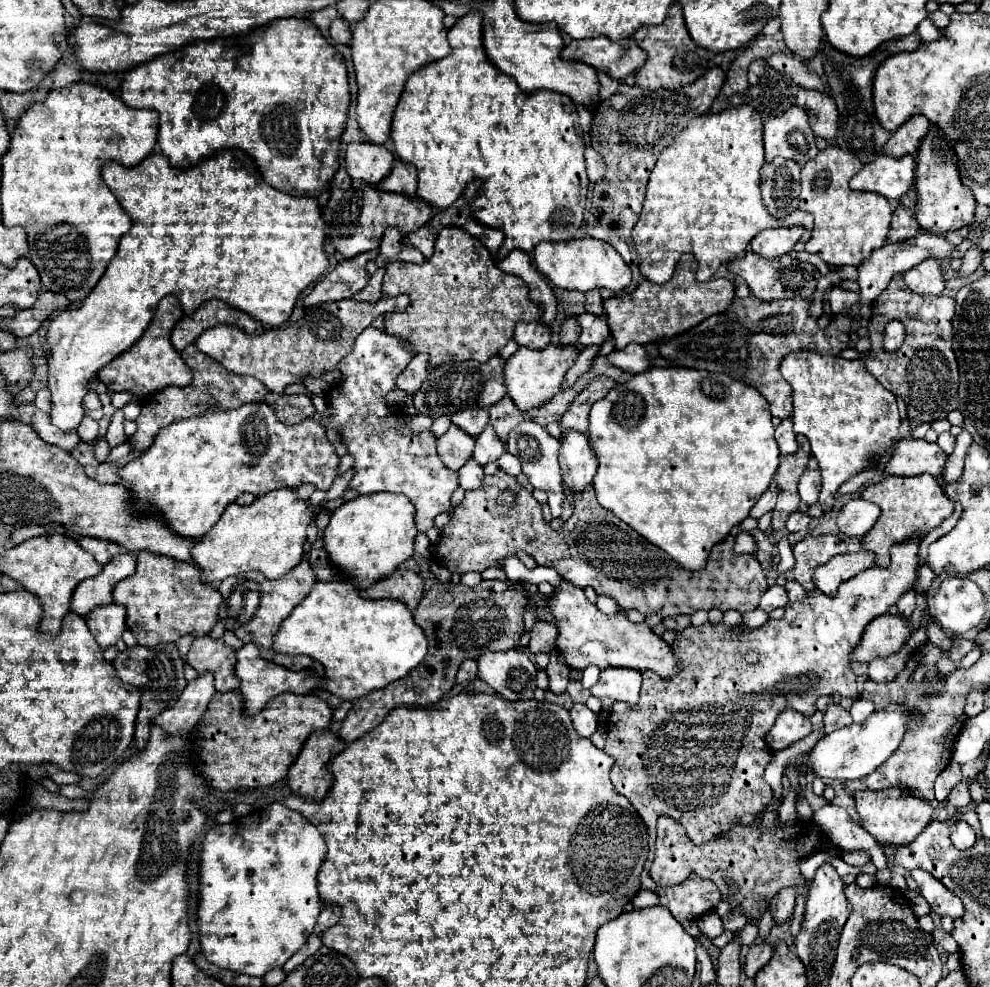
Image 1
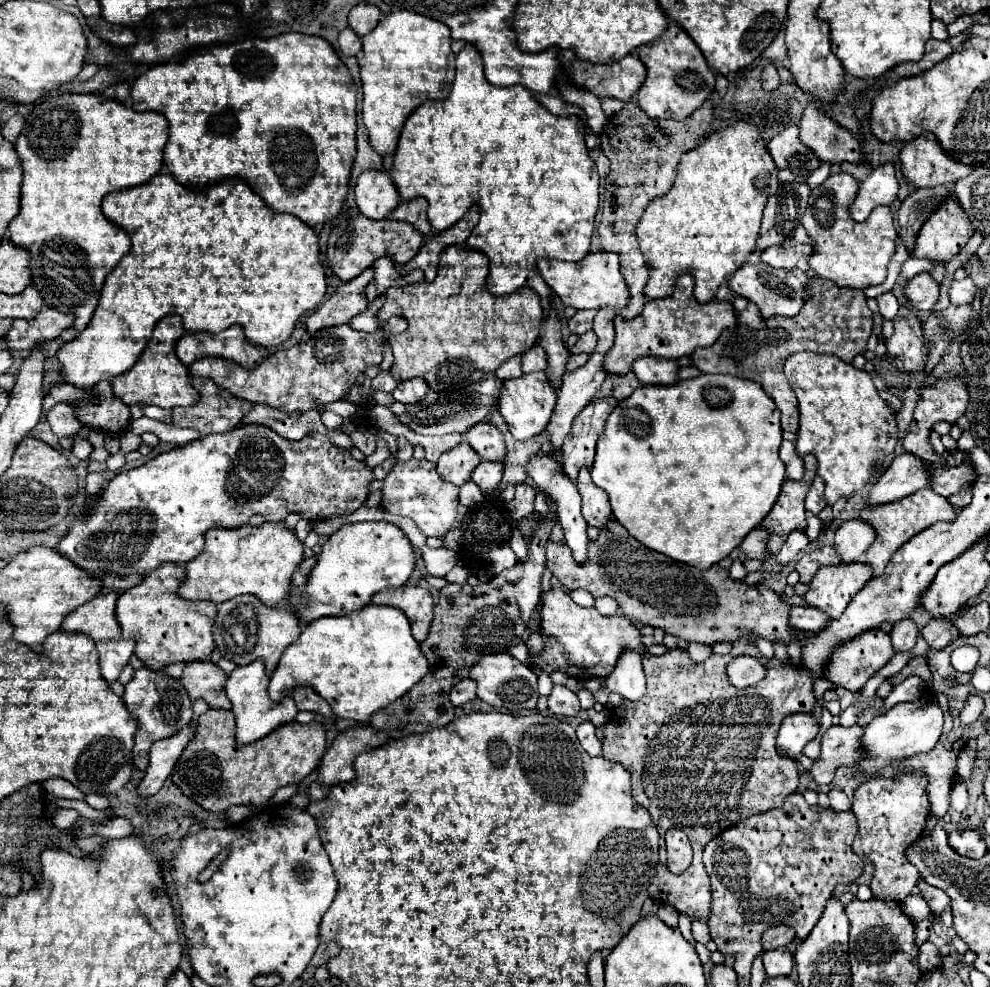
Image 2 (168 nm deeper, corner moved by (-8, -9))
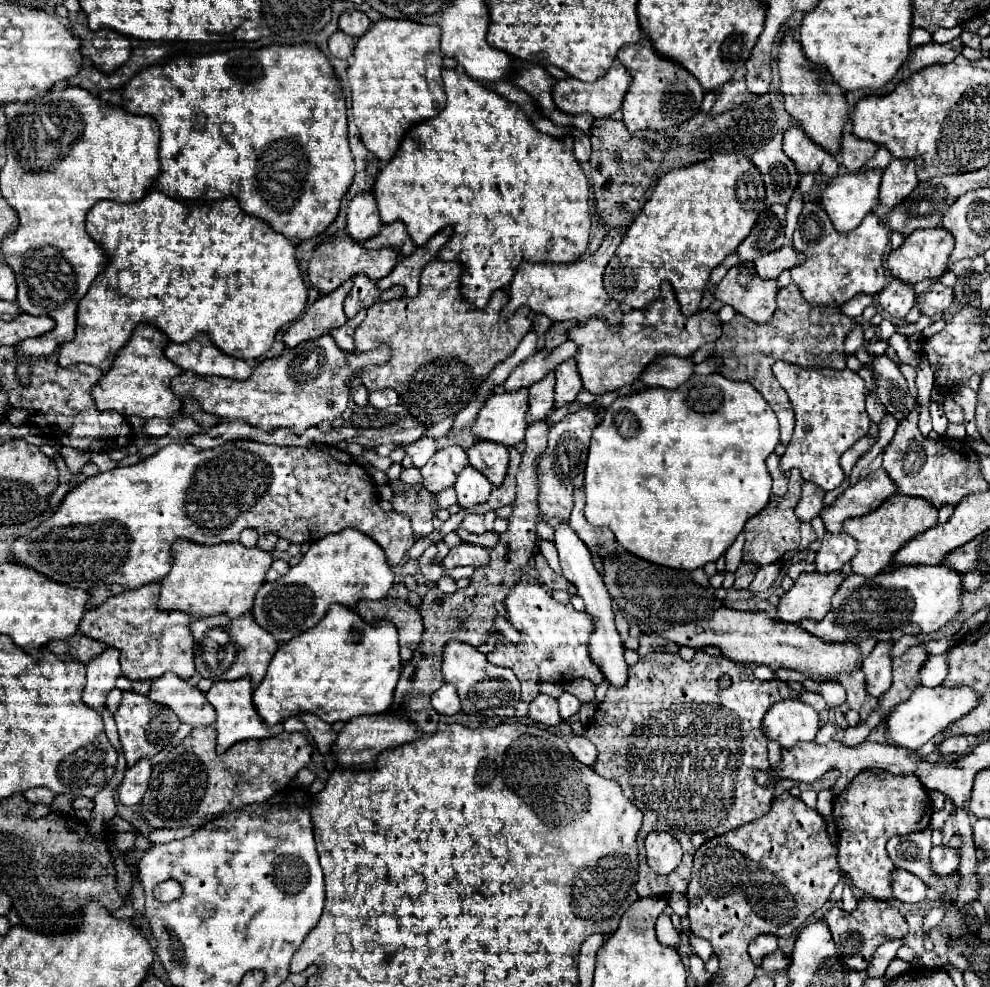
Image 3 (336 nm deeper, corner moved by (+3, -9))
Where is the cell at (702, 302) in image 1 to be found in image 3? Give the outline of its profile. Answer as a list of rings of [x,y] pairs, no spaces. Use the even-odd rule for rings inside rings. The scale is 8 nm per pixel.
[[[669,282],[661,284],[661,296],[641,310],[627,312],[619,324],[605,324],[605,320],[591,318],[587,324],[569,330],[569,338],[579,346],[577,368],[585,390],[591,394],[603,394],[629,386],[639,378],[645,366],[655,360],[655,354],[669,354],[679,358],[689,358],[703,344],[715,342],[721,336],[721,320],[715,312],[697,312],[685,316],[675,300],[673,286]]]

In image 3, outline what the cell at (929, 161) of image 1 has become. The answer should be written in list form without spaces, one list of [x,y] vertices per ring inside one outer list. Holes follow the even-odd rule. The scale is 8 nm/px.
[[[941,226],[921,228],[921,230],[915,230],[913,234],[905,236],[903,244],[897,250],[889,252],[887,268],[891,270],[891,274],[895,278],[905,280],[907,284],[917,284],[925,278],[941,276],[947,268],[947,260],[949,260],[951,252],[953,252],[953,234],[945,232],[945,228],[941,228]]]

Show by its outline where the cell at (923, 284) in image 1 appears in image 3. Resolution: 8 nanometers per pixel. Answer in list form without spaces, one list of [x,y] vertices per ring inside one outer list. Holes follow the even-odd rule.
[[[891,280],[879,294],[879,306],[895,318],[905,318],[915,304],[915,292],[911,284],[903,280]]]

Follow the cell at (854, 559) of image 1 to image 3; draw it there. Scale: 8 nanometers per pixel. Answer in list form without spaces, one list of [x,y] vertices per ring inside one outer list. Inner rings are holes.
[[[803,572],[795,580],[793,588],[781,596],[781,602],[777,606],[777,620],[783,620],[783,622],[799,622],[803,618],[823,620],[831,608],[831,600],[837,588],[841,586],[841,580],[845,580],[843,572],[831,572],[829,576],[821,576],[821,572]]]

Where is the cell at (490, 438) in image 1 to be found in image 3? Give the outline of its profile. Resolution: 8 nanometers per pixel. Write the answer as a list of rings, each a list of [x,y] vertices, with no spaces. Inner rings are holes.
[[[473,466],[463,468],[463,472],[457,476],[455,482],[455,490],[457,490],[457,498],[459,498],[459,506],[469,508],[473,504],[481,504],[489,498],[493,484]]]

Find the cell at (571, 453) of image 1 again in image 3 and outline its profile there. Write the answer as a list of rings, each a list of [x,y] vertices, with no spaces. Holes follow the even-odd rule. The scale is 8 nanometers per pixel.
[[[575,490],[573,492],[573,512],[569,518],[569,524],[573,526],[573,530],[577,532],[577,536],[587,544],[587,548],[591,552],[595,552],[597,556],[607,556],[607,554],[615,554],[617,552],[617,544],[615,544],[615,536],[609,528],[593,528],[589,524],[589,520],[585,520],[583,508],[585,508],[585,494],[583,490]]]

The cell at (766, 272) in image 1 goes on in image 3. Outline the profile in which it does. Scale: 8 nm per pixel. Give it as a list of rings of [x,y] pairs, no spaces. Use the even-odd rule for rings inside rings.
[[[741,262],[717,284],[715,298],[733,306],[749,320],[765,322],[773,318],[777,292],[777,280],[761,280],[753,262]]]

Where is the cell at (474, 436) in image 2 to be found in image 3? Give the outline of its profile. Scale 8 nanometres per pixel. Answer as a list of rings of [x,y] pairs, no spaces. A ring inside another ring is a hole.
[[[477,440],[467,448],[467,458],[473,468],[485,474],[495,486],[499,486],[505,478],[509,454],[503,444],[493,444],[489,440]]]

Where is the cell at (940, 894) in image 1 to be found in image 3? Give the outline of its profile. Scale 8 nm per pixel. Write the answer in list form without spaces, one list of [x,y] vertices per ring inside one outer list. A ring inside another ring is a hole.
[[[895,870],[893,872],[893,898],[899,902],[907,904],[921,904],[927,896],[927,886],[917,880],[917,876],[905,872],[905,870]]]

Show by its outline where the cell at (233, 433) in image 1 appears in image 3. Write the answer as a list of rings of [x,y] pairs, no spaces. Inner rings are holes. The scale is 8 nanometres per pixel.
[[[231,440],[229,444],[211,448],[211,450],[199,450],[197,446],[183,442],[183,444],[169,444],[165,448],[161,448],[159,452],[155,452],[153,456],[133,464],[133,466],[123,466],[123,468],[115,468],[109,472],[101,472],[97,476],[87,478],[83,484],[75,486],[65,500],[61,502],[61,506],[57,508],[57,512],[45,520],[43,524],[39,524],[35,530],[27,532],[25,536],[21,536],[19,540],[13,542],[11,546],[11,558],[45,574],[51,580],[57,580],[61,584],[69,584],[73,588],[81,588],[81,590],[89,590],[93,584],[121,584],[123,588],[137,588],[143,586],[145,582],[151,580],[161,580],[167,572],[169,572],[169,548],[173,546],[173,542],[187,538],[187,540],[195,540],[195,542],[203,542],[203,544],[219,544],[219,542],[235,542],[241,534],[241,530],[245,528],[255,528],[259,530],[259,534],[265,532],[277,532],[281,538],[287,538],[289,542],[315,542],[331,532],[339,532],[343,528],[355,528],[365,532],[367,536],[371,536],[387,554],[387,560],[391,566],[399,564],[401,558],[405,556],[405,552],[413,546],[415,538],[413,538],[413,530],[409,524],[409,518],[405,514],[397,514],[397,512],[383,512],[379,508],[379,498],[377,498],[377,490],[375,484],[371,480],[371,476],[365,472],[365,468],[361,464],[357,464],[353,460],[353,456],[349,456],[347,452],[339,450],[339,448],[329,448],[323,444],[313,444],[309,448],[299,448],[299,446],[265,446],[253,440]]]

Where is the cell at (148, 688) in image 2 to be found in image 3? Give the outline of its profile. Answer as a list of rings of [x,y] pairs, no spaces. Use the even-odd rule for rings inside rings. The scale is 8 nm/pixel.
[[[133,690],[123,692],[123,700],[115,712],[115,722],[119,730],[119,738],[123,744],[127,768],[131,768],[139,758],[143,756],[153,756],[163,750],[163,746],[173,738],[173,734],[179,728],[179,718],[171,708],[161,708],[161,704],[153,704],[149,696],[137,694]]]

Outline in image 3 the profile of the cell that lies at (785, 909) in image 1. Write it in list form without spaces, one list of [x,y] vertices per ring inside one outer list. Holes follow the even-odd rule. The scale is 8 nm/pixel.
[[[765,934],[765,936],[757,936],[757,940],[753,940],[753,944],[749,944],[749,956],[751,960],[759,966],[761,958],[767,956],[769,952],[777,950],[777,938]]]

